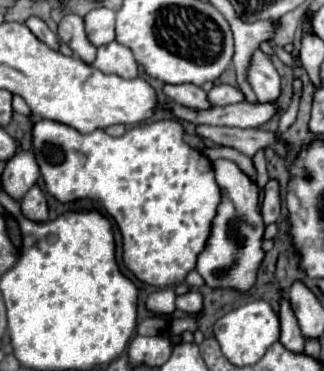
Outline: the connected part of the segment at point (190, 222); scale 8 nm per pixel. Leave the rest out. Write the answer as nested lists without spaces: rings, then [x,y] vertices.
[[[39,120],[35,124],[35,128],[33,128],[33,150],[35,150],[37,164],[41,168],[41,176],[45,180],[46,193],[51,194],[55,200],[59,200],[63,204],[83,200],[83,198],[99,200],[105,214],[115,220],[115,224],[117,224],[117,228],[121,232],[121,238],[123,238],[123,262],[125,262],[127,270],[137,280],[141,280],[141,282],[145,282],[149,286],[157,286],[157,288],[169,288],[169,286],[181,284],[185,280],[185,276],[195,268],[197,256],[203,252],[203,248],[207,244],[207,238],[211,234],[211,222],[213,222],[213,218],[217,214],[217,206],[221,202],[221,188],[215,182],[211,160],[207,156],[203,156],[199,150],[185,144],[183,134],[185,134],[183,124],[177,122],[177,120],[161,120],[161,122],[151,122],[151,124],[145,124],[145,126],[135,126],[129,132],[125,132],[123,136],[119,136],[119,138],[109,136],[105,130],[95,130],[91,134],[81,134],[75,128],[71,128],[67,124],[61,124],[61,122],[53,122],[53,120]]]

